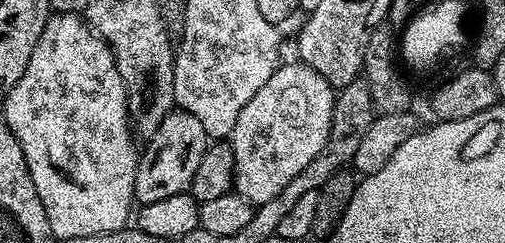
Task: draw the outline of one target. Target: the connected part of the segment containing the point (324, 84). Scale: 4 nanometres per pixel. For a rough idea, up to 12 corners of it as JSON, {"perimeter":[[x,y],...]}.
{"perimeter":[[283,62],[229,135],[235,192],[274,199],[330,138],[335,88]]}

